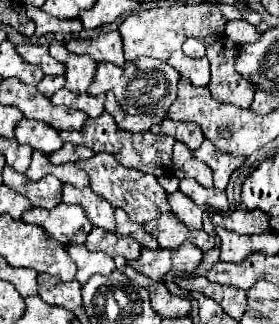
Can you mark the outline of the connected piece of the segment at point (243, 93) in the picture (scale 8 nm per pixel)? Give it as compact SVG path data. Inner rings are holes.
M220 38L218 42L206 48L206 58L210 60L210 92L216 100L234 104L240 108L248 108L254 98L254 84L240 78L234 70L234 62L238 56L238 44L228 38Z

